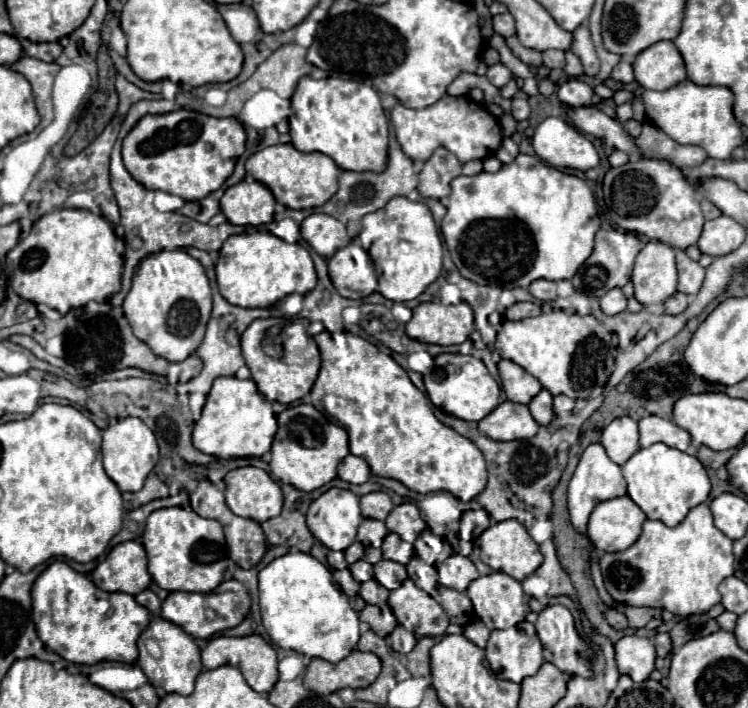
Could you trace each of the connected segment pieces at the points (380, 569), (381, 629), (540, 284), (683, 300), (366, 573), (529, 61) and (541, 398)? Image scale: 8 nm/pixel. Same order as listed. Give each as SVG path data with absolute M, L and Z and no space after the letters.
M382 559L374 565L374 579L384 585L386 589L396 589L400 587L404 581L406 581L408 573L406 573L406 567L396 563L396 561L388 561L388 559Z
M366 605L360 611L360 621L366 623L380 637L386 637L397 626L397 620L392 611L390 609L382 611L376 605Z
M538 279L528 285L528 291L540 301L554 301L556 299L556 283L548 279Z
M678 291L664 301L664 309L666 309L668 315L678 315L678 313L682 313L686 307L688 307L688 295L678 293Z
M364 559L352 563L348 569L350 569L350 573L354 575L354 579L358 583L364 583L364 581L370 581L372 579L372 565L368 561L364 561Z
M514 35L514 37L508 37L508 39L506 39L506 45L508 45L510 51L512 51L520 61L524 61L526 65L530 65L530 67L540 67L540 65L542 65L542 53L540 53L540 51L534 51L534 49L526 49L524 45L520 45L520 41L518 41L516 35Z
M542 389L530 403L528 409L532 413L532 417L540 423L540 425L548 425L554 419L554 411L552 411L552 395Z

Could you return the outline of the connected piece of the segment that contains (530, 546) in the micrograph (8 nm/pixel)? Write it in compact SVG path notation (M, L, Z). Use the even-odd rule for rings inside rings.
M514 519L494 523L494 525L490 525L490 529L486 529L486 533L482 533L480 559L494 571L504 571L518 581L532 575L542 565L542 553L538 549L538 545L532 541L528 531Z

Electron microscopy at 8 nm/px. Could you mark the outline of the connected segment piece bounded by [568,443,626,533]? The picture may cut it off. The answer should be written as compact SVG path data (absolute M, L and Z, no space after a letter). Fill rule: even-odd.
M594 443L590 445L582 457L580 457L580 463L570 479L570 485L568 485L568 511L570 511L570 521L572 525L576 527L576 531L580 533L586 533L586 525L588 525L588 517L592 513L592 509L606 501L606 499L614 499L614 497L622 497L626 495L626 481L622 477L622 471L620 467L610 461L610 457L606 455L604 447L600 443Z

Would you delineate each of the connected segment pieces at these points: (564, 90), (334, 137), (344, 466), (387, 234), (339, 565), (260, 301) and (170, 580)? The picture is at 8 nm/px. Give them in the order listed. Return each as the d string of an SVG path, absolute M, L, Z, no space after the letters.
M572 79L564 85L558 87L556 91L558 99L570 107L582 107L582 105L592 105L592 87L584 81L578 81L578 79Z
M302 77L292 95L290 137L298 151L318 151L336 161L340 169L374 171L386 169L388 159L388 119L380 97L370 83L350 79Z
M346 455L338 467L338 477L348 483L366 483L370 477L370 467L362 457Z
M416 185L416 189L412 189L408 195L396 195L394 199L390 199L390 203L386 207L382 207L380 211L374 211L372 215L366 215L362 219L362 233L360 233L362 247L368 249L372 245L368 251L372 251L370 255L374 259L376 269L378 269L376 271L376 275L378 275L378 291L386 299L390 299L390 301L410 301L410 299L416 299L430 283L434 283L438 279L438 275L442 271L442 255L444 255L442 241L438 237L438 229L436 229L436 223L432 219L430 209L419 201L428 198L432 199L432 197L422 197L418 193L418 185Z
M330 551L330 553L328 553L328 565L330 565L332 569L346 569L348 563L346 563L346 559L344 559L344 551Z
M268 231L240 233L224 241L216 261L216 281L222 297L238 307L272 307L290 293L306 295L316 287L310 253L298 243L286 243Z
M186 507L156 509L146 521L142 535L148 553L148 571L158 587L166 591L208 593L224 581L226 571L226 541L222 525L214 519L204 519Z

